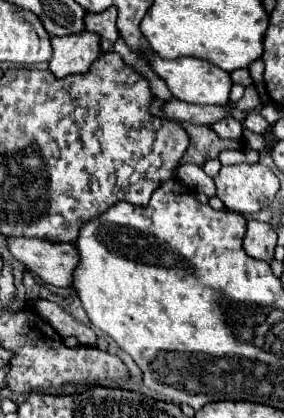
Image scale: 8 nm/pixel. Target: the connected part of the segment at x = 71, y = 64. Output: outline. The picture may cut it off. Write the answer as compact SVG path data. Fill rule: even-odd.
M88 30L76 36L52 38L52 62L50 70L56 78L66 78L72 74L86 74L90 66L100 58L100 38Z

